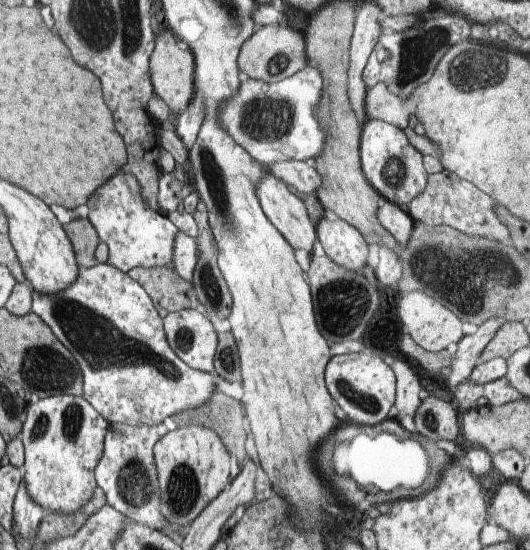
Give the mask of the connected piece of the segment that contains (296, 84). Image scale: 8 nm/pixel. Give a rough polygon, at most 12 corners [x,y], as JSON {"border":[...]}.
{"border":[[308,65],[242,77],[220,127],[266,168],[312,162],[323,85]]}

